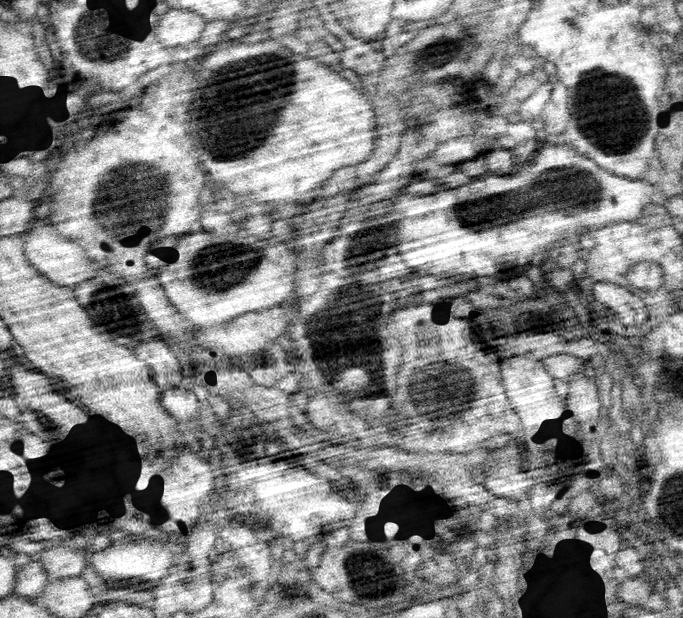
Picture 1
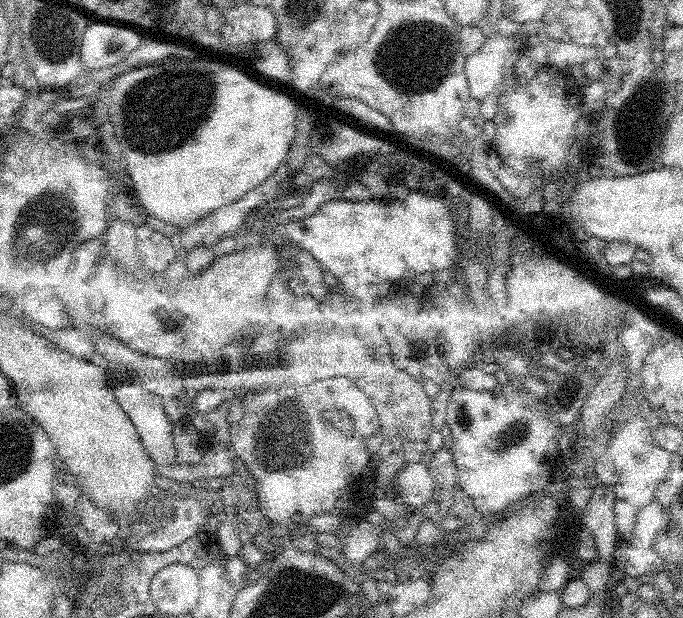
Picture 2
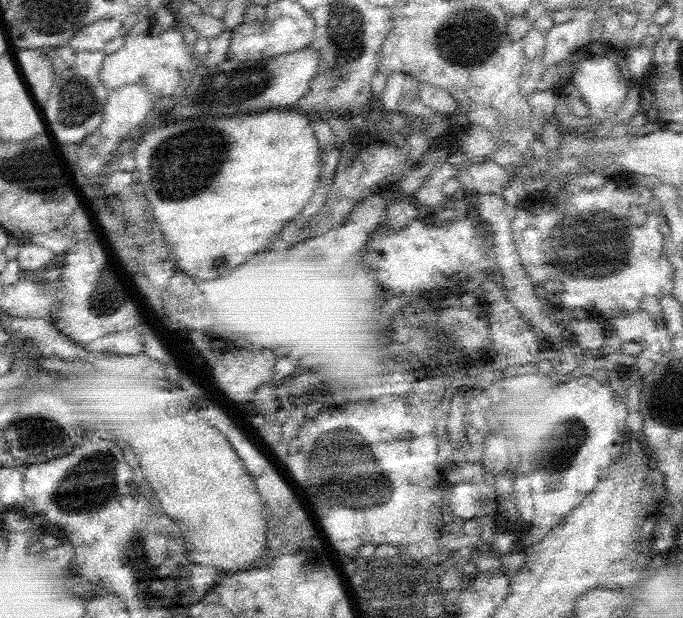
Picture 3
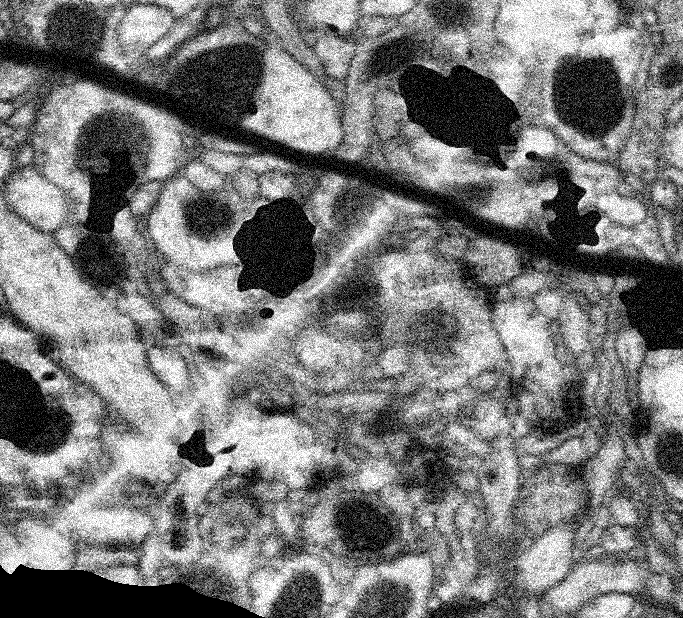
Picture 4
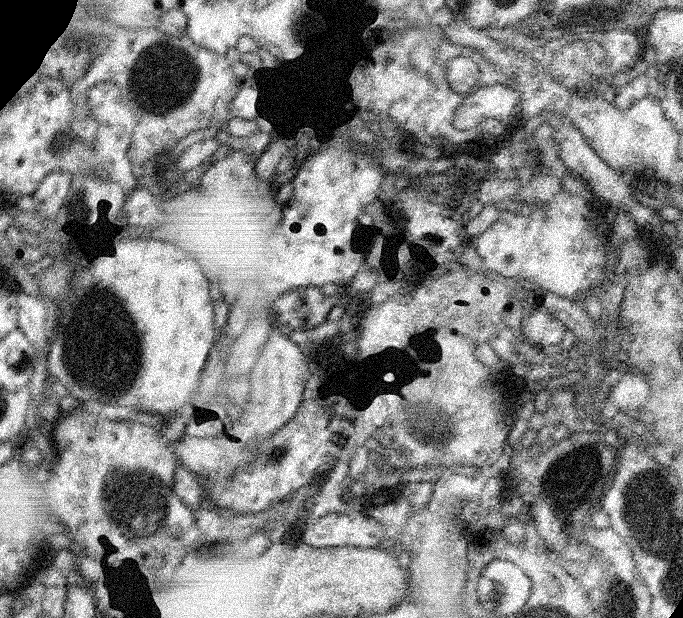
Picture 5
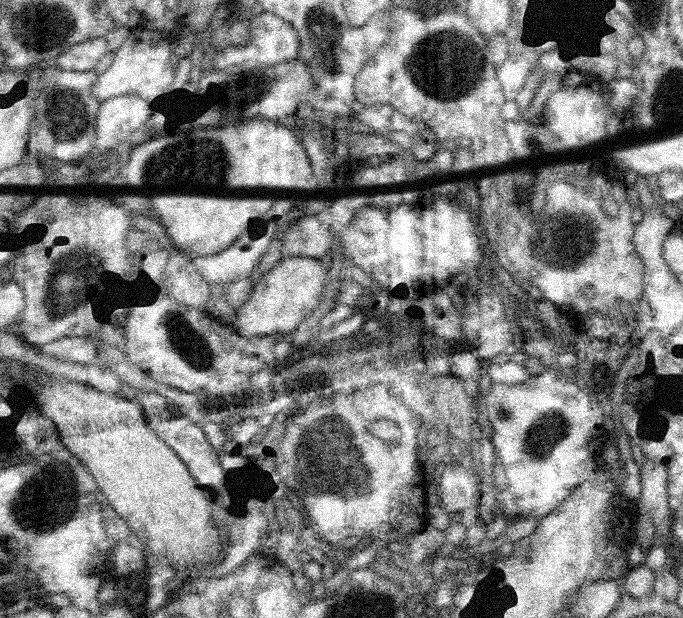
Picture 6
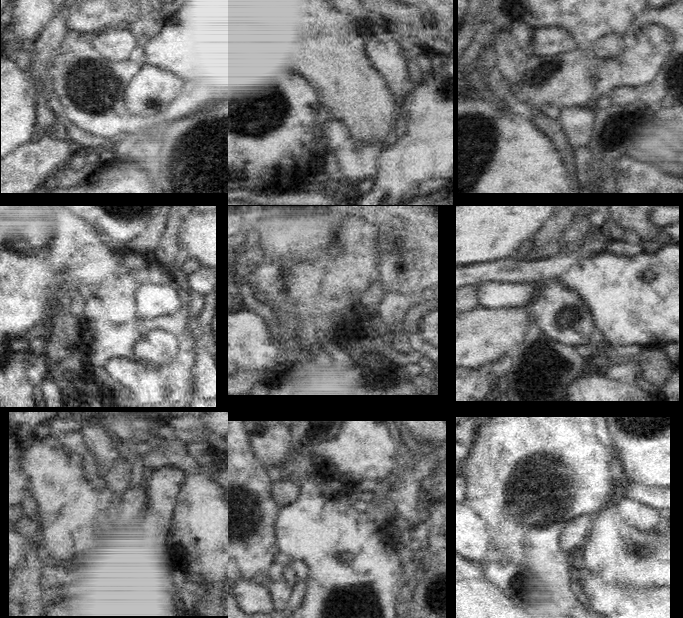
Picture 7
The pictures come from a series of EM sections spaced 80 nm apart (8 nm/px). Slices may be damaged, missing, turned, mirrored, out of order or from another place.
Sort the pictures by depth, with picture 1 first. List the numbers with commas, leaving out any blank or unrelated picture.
1, 4, 7, 5, 2, 6, 3

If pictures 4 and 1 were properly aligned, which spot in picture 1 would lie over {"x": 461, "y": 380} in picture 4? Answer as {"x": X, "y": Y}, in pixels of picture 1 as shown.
{"x": 466, "y": 440}

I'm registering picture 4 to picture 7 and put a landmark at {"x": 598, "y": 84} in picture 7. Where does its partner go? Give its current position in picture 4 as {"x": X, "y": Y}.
{"x": 354, "y": 15}

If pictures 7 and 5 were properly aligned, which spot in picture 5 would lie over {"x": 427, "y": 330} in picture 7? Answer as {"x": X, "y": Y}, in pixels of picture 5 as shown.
{"x": 546, "y": 334}

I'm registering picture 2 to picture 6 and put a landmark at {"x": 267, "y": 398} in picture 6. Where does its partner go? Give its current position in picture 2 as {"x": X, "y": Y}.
{"x": 231, "y": 370}

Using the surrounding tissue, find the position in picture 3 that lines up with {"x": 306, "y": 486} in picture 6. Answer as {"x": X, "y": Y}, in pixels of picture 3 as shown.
{"x": 318, "y": 495}

